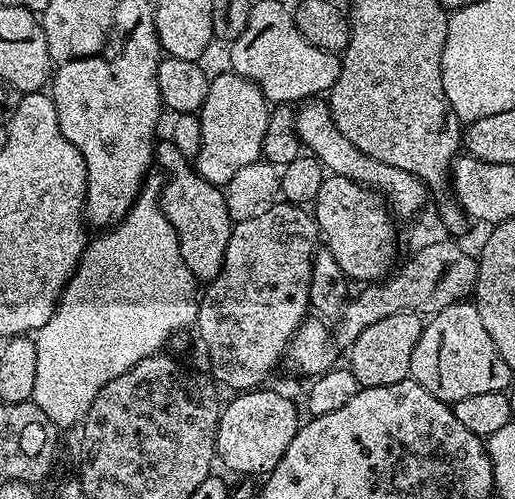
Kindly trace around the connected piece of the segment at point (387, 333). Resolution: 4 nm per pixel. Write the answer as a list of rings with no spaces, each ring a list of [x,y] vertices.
[[[416,313],[393,314],[367,326],[351,341],[347,367],[362,389],[387,387],[391,383],[410,380],[411,355],[415,351],[415,343],[419,343],[422,328],[422,318]]]

